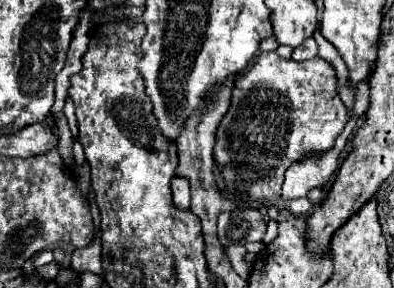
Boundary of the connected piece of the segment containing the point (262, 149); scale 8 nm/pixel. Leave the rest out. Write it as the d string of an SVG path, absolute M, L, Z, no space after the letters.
M261 53L253 67L235 81L235 89L231 95L231 105L217 129L217 143L213 157L223 169L225 183L229 191L237 193L247 201L269 203L281 197L281 183L285 169L297 161L307 151L327 151L335 145L335 139L345 129L351 117L363 117L369 109L369 77L357 83L353 109L347 109L337 93L337 77L335 69L329 61L315 57L309 61L293 61L281 59L277 53Z

